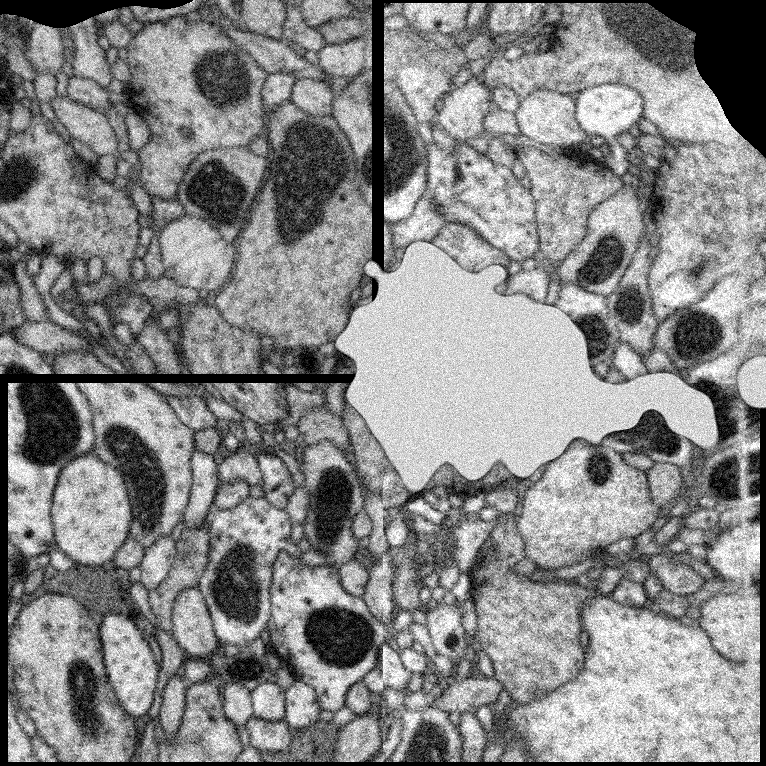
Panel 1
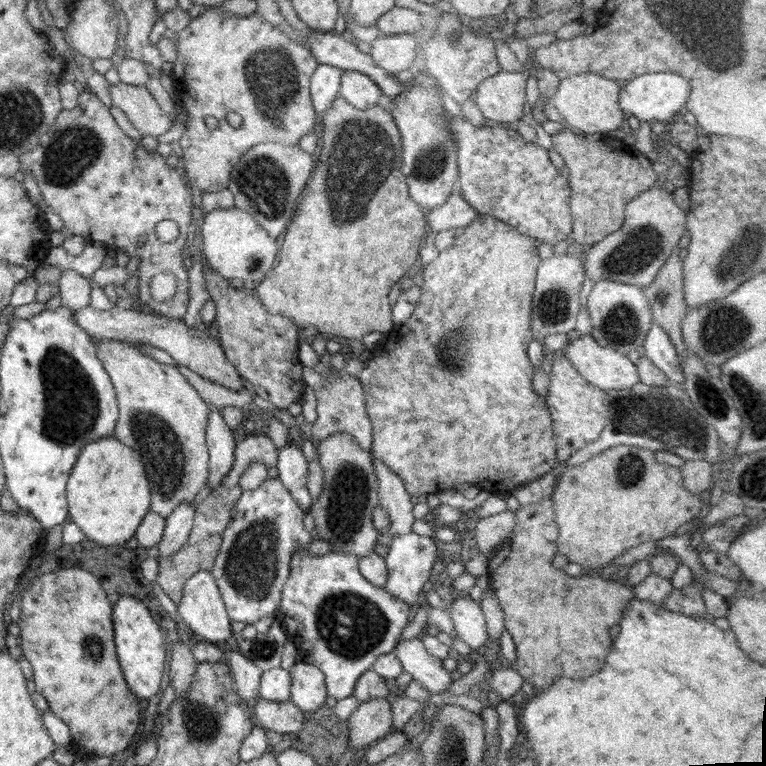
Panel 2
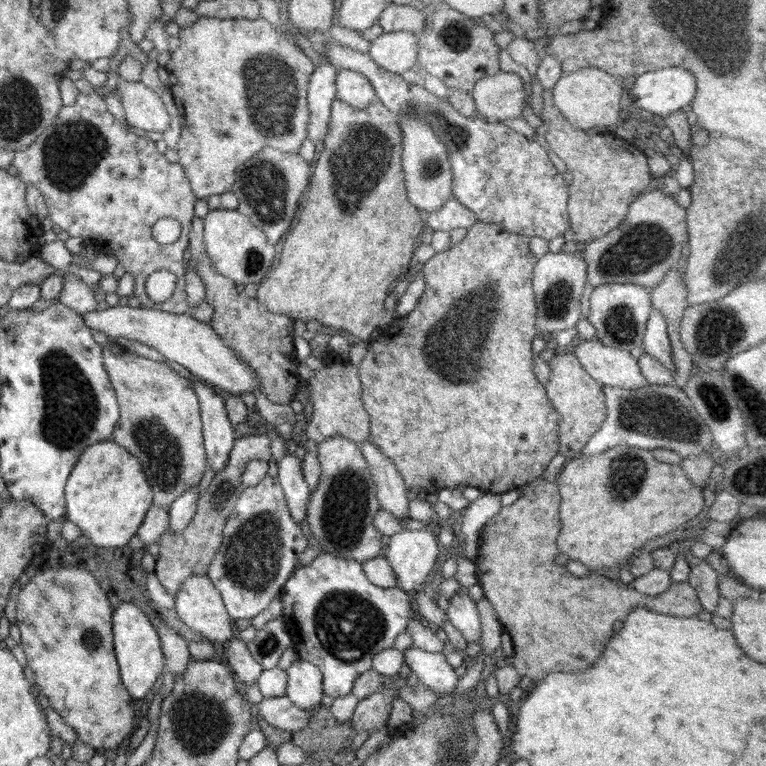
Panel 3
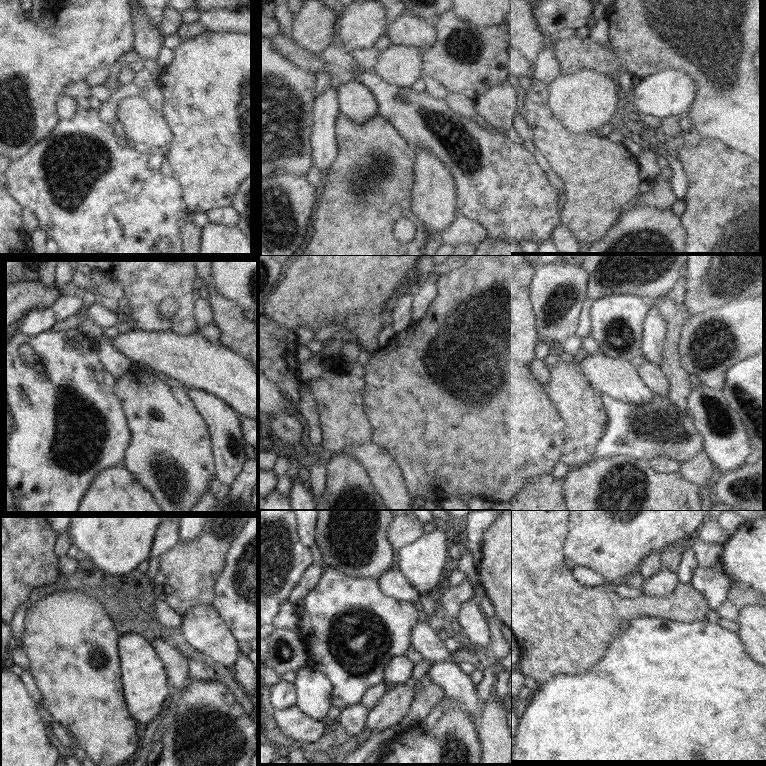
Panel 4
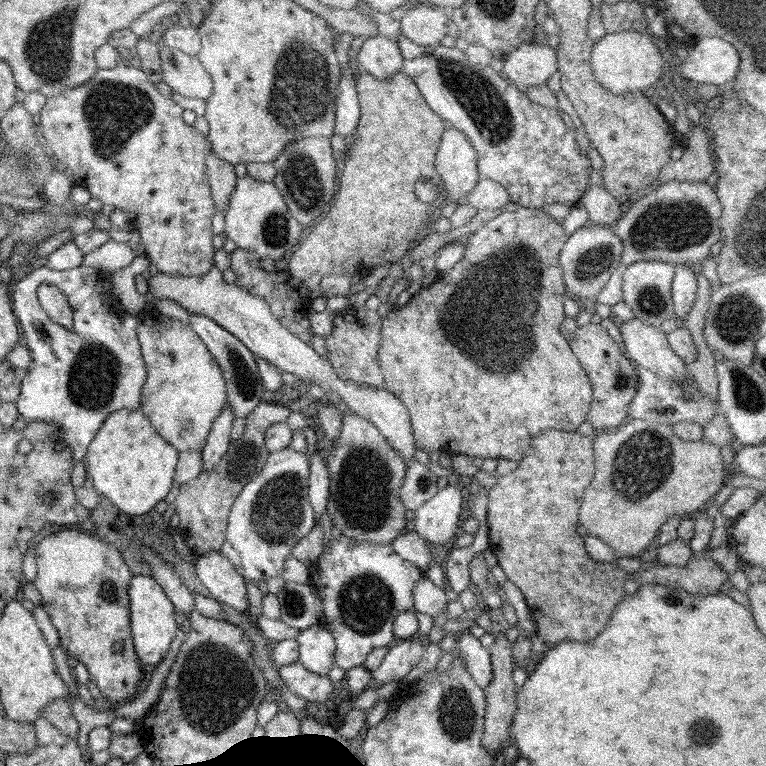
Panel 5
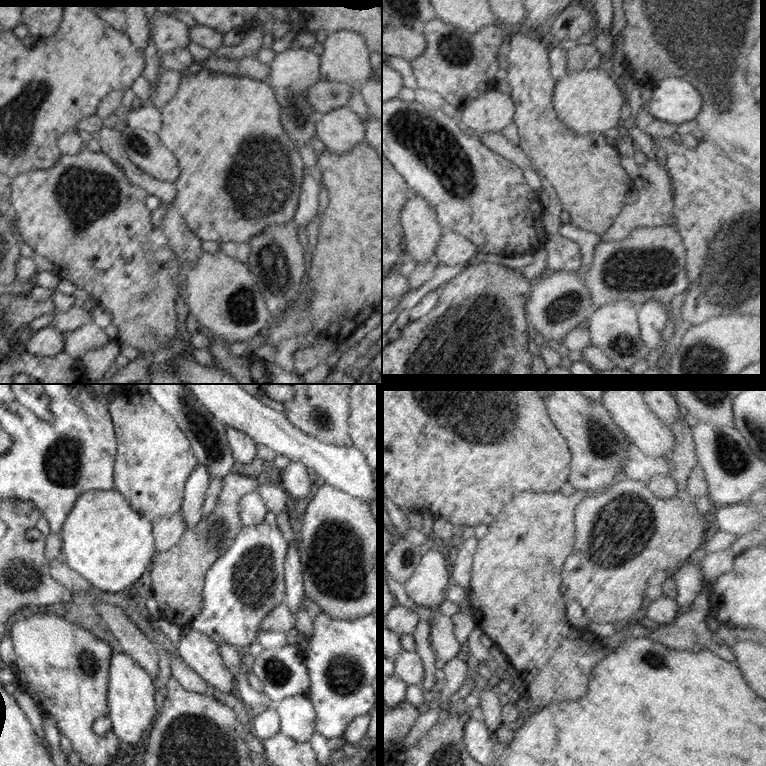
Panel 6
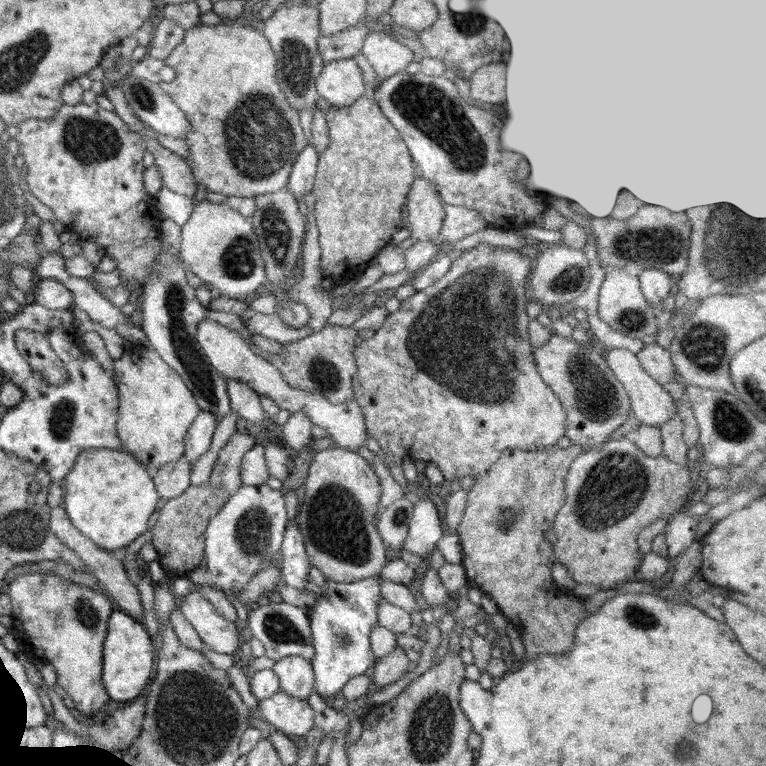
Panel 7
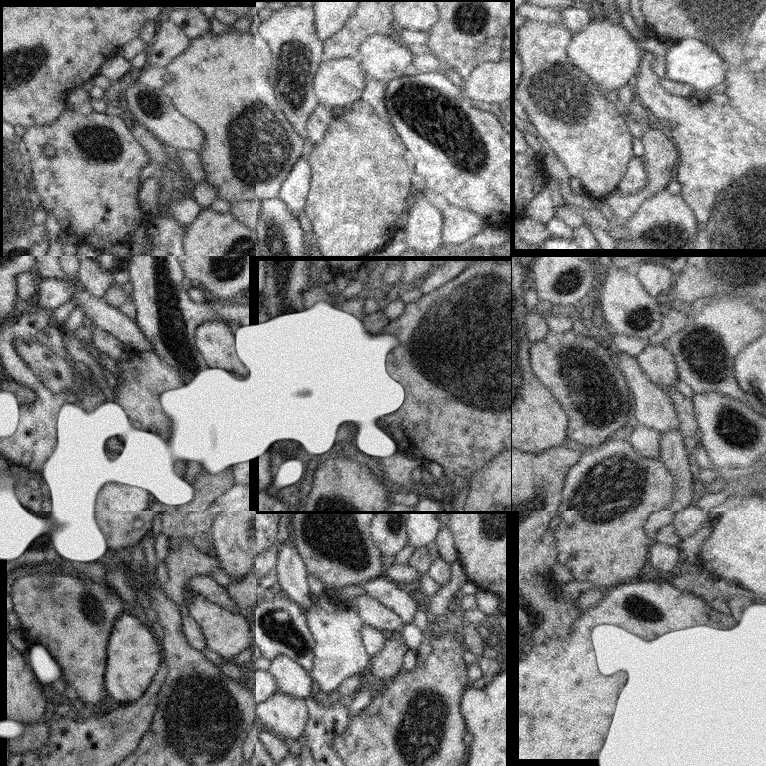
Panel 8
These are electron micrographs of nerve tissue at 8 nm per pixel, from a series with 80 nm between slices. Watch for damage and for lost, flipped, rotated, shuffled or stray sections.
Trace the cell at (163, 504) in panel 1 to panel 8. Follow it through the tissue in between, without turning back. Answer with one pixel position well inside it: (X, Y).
(152, 404)

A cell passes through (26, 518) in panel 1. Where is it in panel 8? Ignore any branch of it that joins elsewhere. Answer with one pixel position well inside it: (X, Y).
(40, 436)

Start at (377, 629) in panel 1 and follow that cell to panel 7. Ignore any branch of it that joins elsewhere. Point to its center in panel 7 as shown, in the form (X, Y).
(341, 623)

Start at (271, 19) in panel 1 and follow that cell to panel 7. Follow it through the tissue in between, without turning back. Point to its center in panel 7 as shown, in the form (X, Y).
(295, 33)

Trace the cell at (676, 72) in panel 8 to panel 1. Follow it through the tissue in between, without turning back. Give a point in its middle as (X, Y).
(608, 110)

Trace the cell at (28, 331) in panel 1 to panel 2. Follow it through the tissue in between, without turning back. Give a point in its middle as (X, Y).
(196, 350)

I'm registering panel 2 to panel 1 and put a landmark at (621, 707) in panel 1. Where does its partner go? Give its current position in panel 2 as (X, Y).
(646, 706)

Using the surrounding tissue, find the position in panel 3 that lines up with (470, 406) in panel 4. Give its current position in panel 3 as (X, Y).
(462, 394)

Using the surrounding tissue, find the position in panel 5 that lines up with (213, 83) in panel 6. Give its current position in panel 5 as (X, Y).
(252, 4)

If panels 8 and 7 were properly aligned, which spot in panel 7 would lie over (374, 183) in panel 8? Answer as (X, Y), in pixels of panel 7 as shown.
(375, 181)

